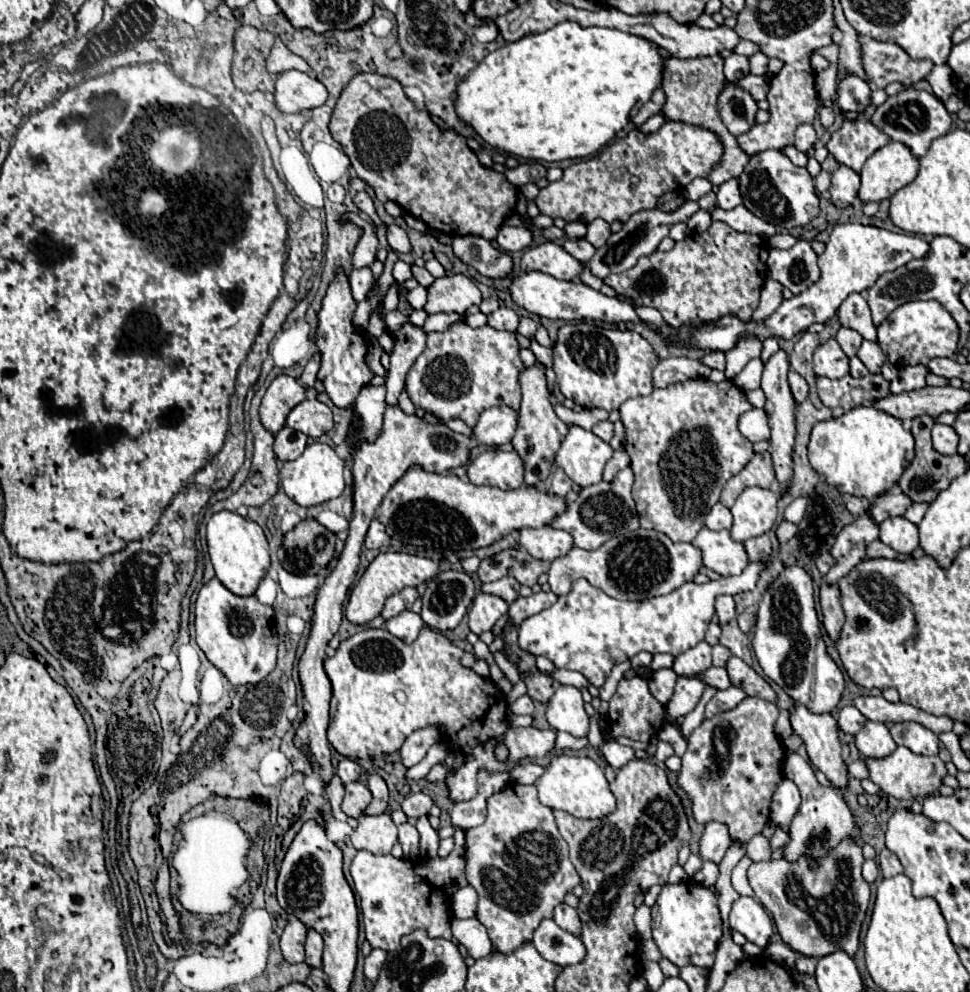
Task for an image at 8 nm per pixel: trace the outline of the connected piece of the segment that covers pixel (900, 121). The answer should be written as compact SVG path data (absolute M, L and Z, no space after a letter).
M909 88L907 92L901 92L897 96L891 96L885 100L885 104L881 104L877 108L877 112L873 114L871 122L877 126L877 128L883 128L883 132L887 132L887 136L891 140L897 140L897 142L903 142L905 146L911 148L911 152L915 156L925 156L931 142L943 134L949 132L951 128L951 114L945 110L943 102L929 94L929 92L921 92L921 90L915 90L915 88Z

